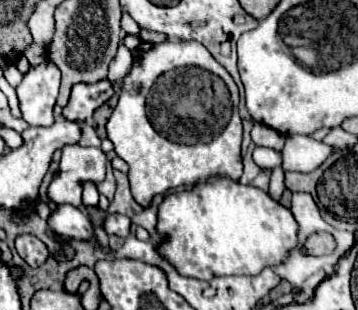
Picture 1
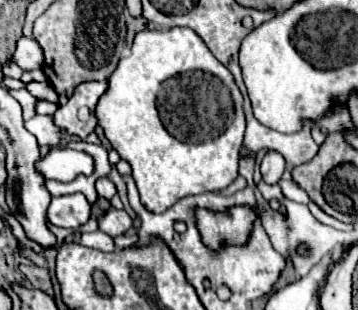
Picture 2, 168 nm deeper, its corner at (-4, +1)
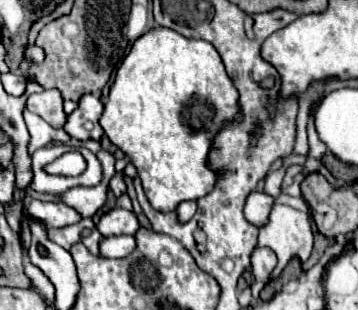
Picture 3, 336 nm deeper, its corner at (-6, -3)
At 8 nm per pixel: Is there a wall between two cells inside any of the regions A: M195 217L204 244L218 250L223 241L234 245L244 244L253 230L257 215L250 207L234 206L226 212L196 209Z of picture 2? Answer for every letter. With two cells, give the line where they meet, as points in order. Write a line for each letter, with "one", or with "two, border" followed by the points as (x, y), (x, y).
A: one

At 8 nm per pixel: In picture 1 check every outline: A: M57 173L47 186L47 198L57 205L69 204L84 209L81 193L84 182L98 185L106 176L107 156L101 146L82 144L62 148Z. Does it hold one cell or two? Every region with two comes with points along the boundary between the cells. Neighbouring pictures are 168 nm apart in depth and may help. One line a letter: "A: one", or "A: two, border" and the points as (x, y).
A: one

